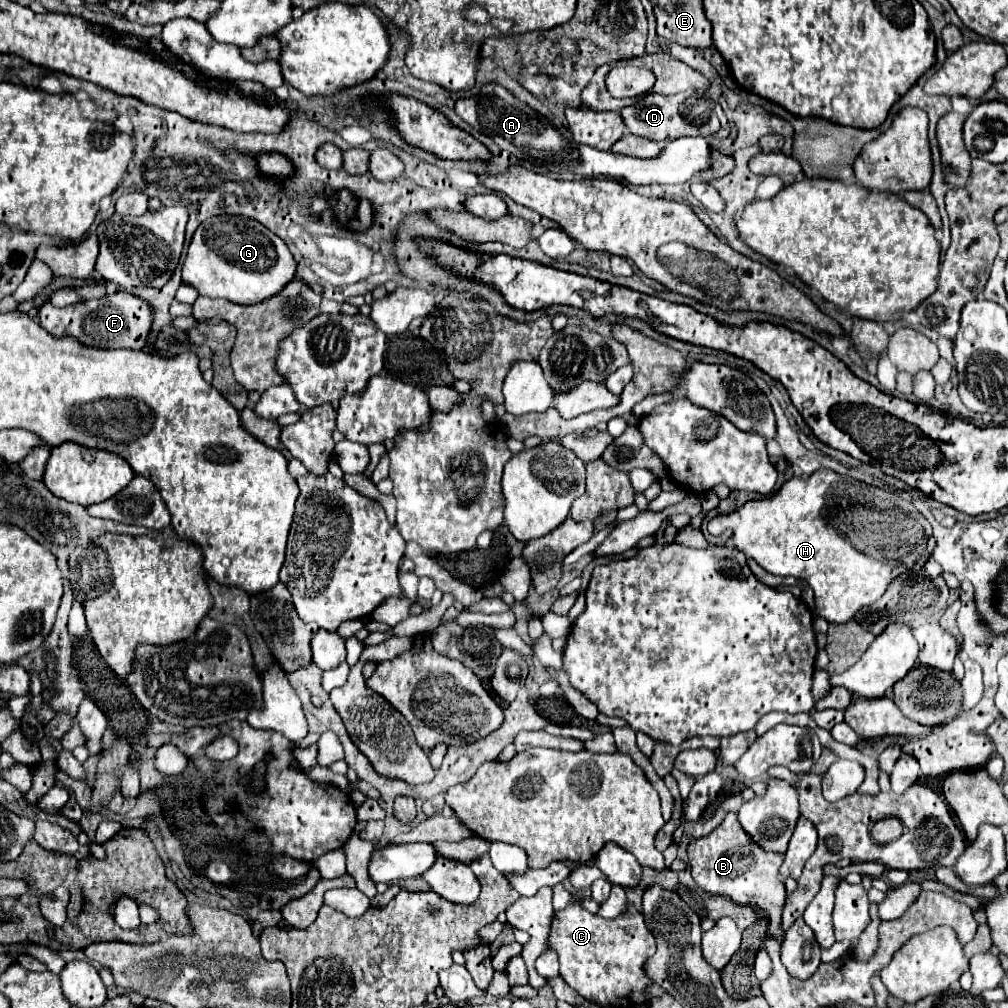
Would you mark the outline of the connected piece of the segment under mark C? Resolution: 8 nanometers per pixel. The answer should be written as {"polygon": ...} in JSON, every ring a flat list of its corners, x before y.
{"polygon":[[573,896,573,902,555,914,549,948,559,954,561,978,577,990,585,1000,599,1006,625,1006,633,990,641,992,651,980,643,972,643,962,655,954,655,936,647,930,643,916,629,904,629,910,615,920,605,920,587,912,581,906,581,898]]}

